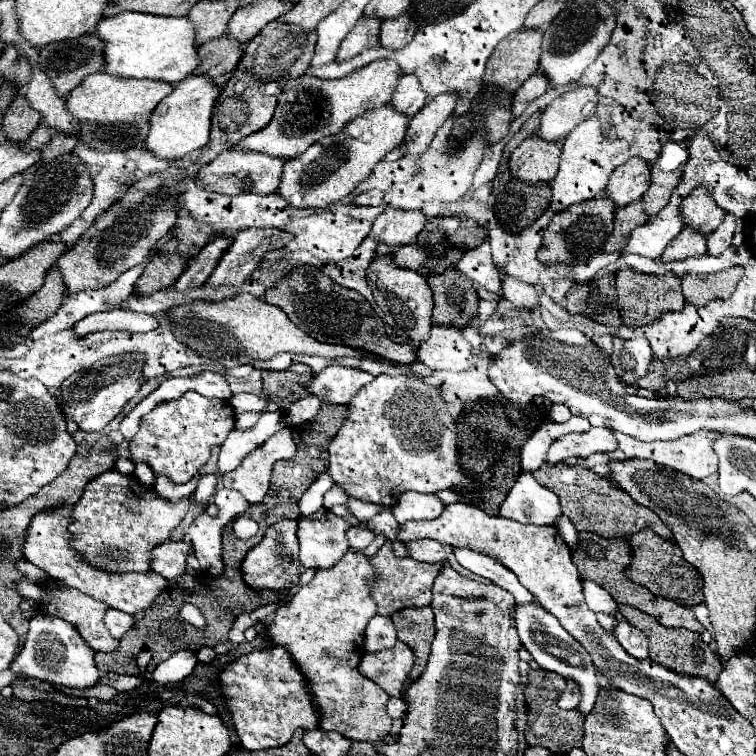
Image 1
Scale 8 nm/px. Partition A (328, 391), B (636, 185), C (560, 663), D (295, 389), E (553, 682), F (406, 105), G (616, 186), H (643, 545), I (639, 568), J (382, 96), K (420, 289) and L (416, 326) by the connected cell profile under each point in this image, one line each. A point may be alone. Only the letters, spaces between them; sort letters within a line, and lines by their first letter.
A
B G
C
D
E
F
H I
J
K L

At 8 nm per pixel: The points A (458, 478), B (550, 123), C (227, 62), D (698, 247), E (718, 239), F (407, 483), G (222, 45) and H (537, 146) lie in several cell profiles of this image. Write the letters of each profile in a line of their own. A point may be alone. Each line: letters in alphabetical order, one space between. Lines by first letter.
A F
B
C G
D
E
H

